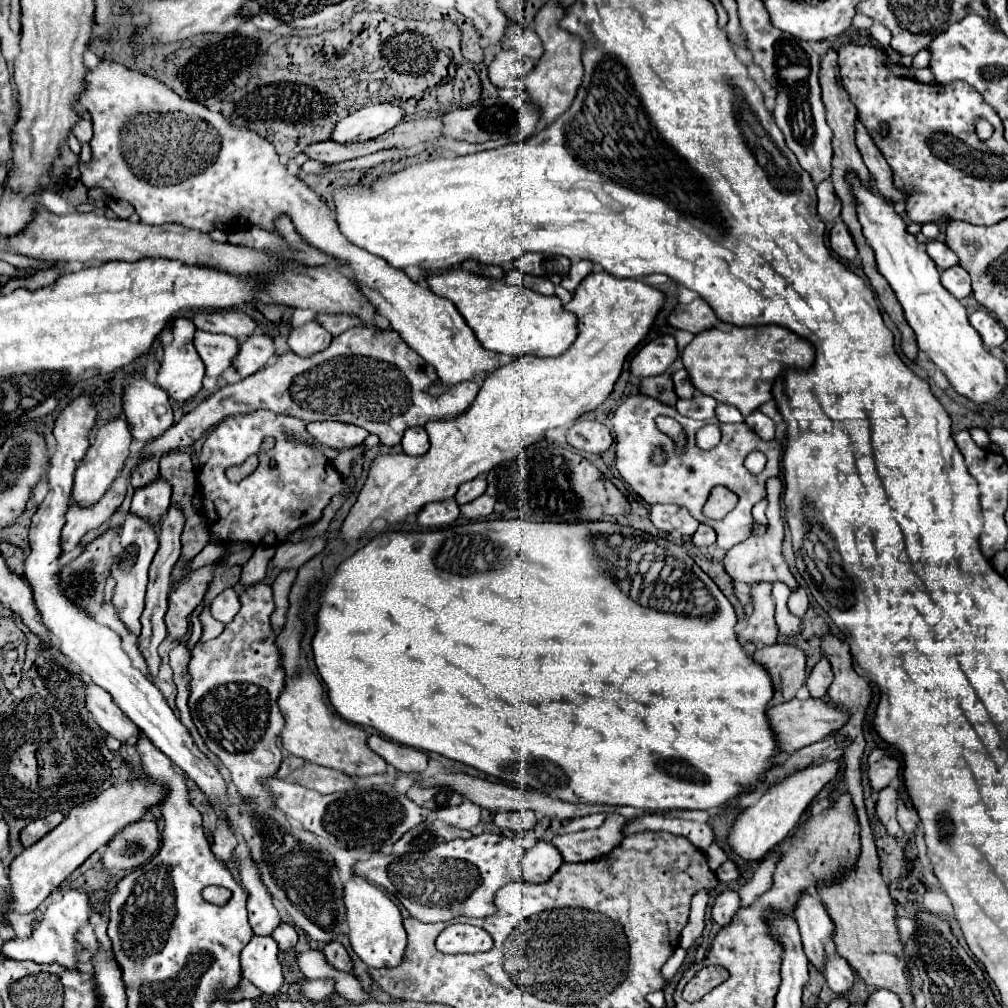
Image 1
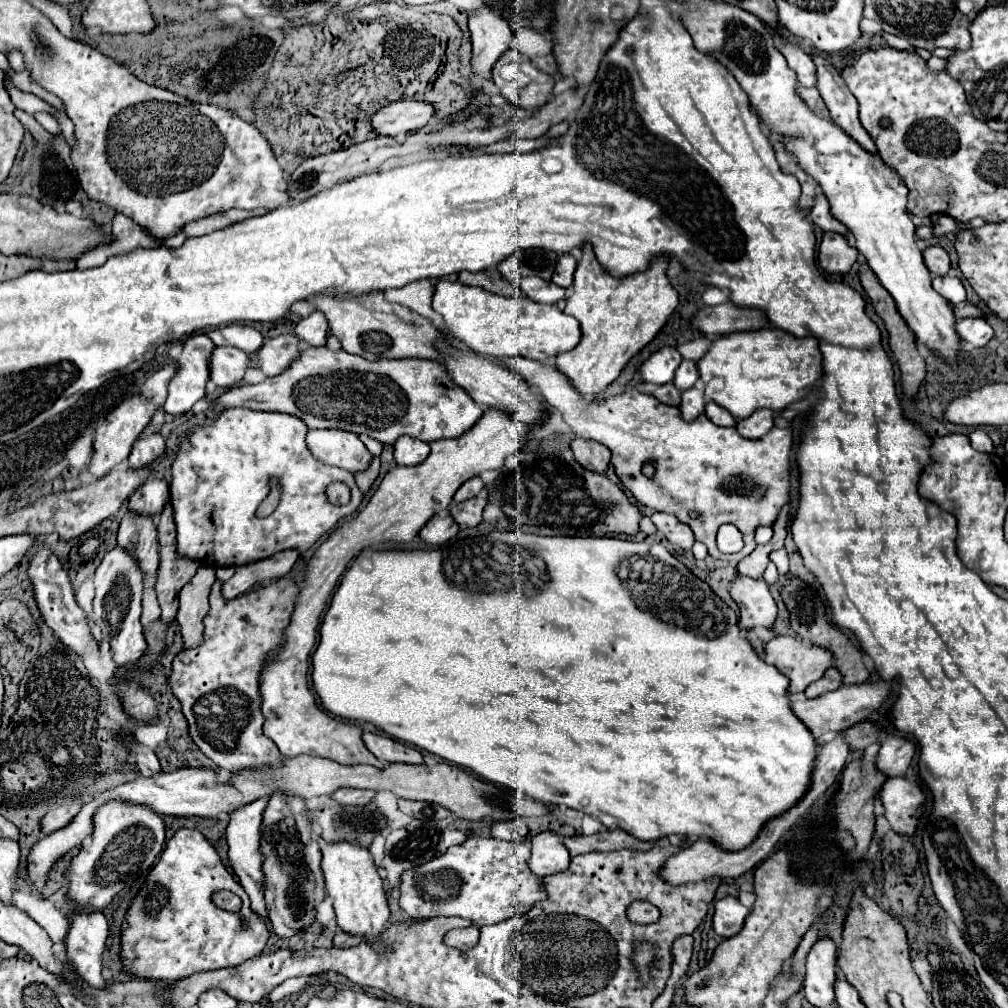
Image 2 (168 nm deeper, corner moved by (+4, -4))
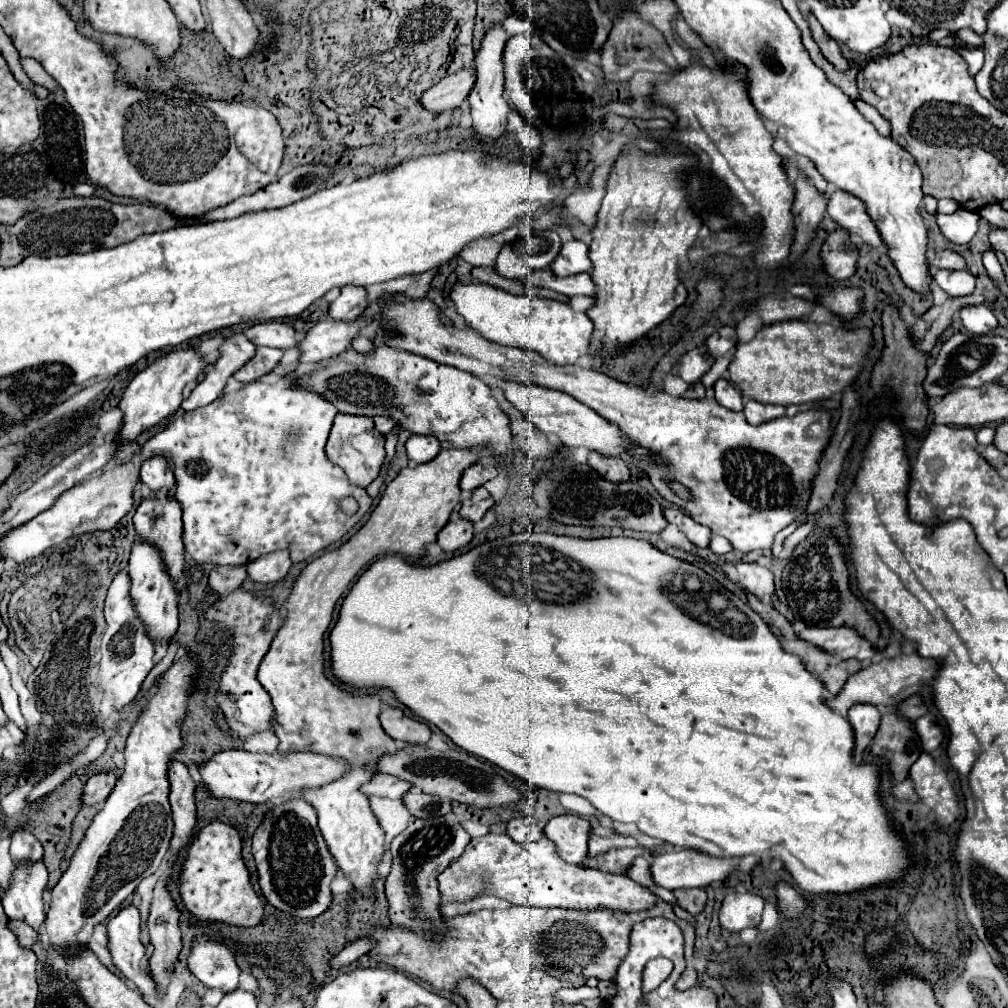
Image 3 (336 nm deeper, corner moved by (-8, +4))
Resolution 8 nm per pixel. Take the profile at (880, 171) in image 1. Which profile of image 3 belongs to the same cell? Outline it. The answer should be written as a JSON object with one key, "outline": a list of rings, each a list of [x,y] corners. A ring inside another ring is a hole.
{"outline":[[[810,14],[810,18],[808,18],[808,22],[810,22],[812,38],[814,38],[814,42],[820,46],[820,50],[822,50],[824,58],[826,58],[832,66],[836,66],[836,68],[838,68],[838,72],[848,72],[848,70],[852,68],[852,64],[842,56],[838,42],[836,42],[836,40],[832,40],[832,38],[824,32],[824,28],[820,28],[818,20],[816,20],[812,14]]]}

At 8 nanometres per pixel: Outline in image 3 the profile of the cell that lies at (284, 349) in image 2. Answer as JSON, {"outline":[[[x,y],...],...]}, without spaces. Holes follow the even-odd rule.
{"outline":[[[368,318],[354,320],[350,324],[336,320],[322,320],[314,324],[302,342],[298,342],[300,362],[302,364],[318,364],[332,356],[338,356],[346,348],[350,348],[350,340],[368,324]]]}

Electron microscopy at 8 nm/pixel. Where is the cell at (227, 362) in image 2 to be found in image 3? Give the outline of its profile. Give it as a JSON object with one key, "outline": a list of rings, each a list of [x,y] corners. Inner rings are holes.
{"outline":[[[258,346],[256,348],[256,356],[252,360],[248,360],[248,364],[244,364],[244,368],[240,368],[240,372],[236,372],[234,378],[240,380],[240,382],[244,382],[244,384],[254,382],[260,376],[268,374],[278,364],[280,358],[282,358],[282,350]]]}

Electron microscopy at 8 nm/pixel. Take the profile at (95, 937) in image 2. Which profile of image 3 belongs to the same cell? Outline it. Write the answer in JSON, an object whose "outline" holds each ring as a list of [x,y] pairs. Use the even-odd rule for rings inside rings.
{"outline":[[[134,906],[122,908],[110,922],[108,930],[108,950],[118,974],[132,982],[144,996],[156,996],[156,984],[146,972],[140,972],[140,960],[146,954],[146,948],[140,942],[140,912]]]}

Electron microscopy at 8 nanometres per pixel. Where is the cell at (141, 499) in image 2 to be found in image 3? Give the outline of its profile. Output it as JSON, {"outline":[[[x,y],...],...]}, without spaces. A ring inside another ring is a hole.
{"outline":[[[166,498],[164,504],[156,504],[152,510],[146,510],[146,500],[138,506],[136,514],[134,514],[134,526],[136,526],[136,534],[144,540],[150,540],[152,544],[156,544],[164,556],[166,562],[166,570],[170,572],[170,576],[174,580],[178,580],[182,576],[184,570],[184,544],[182,544],[182,508],[180,502],[176,498]]]}

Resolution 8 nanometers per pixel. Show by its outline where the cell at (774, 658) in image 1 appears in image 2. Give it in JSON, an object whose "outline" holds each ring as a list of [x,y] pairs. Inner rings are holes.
{"outline":[[[774,636],[766,644],[764,660],[790,678],[790,694],[804,692],[808,684],[820,680],[824,672],[834,666],[828,648],[792,636]]]}

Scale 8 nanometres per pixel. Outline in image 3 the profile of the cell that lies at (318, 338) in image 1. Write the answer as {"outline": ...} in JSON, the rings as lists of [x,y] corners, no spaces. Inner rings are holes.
{"outline":[[[344,286],[342,294],[330,304],[330,308],[328,308],[328,318],[332,318],[332,320],[342,320],[342,322],[352,322],[352,320],[356,320],[366,308],[368,308],[366,290],[364,290],[364,288],[358,288],[358,286]]]}

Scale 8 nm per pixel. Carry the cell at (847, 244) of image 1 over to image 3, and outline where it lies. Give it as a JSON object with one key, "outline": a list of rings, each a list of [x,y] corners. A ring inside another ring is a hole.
{"outline":[[[844,228],[832,232],[824,246],[822,246],[822,260],[824,268],[834,280],[846,280],[856,272],[856,260],[858,260],[858,248],[846,248],[840,250],[840,242],[848,232]]]}

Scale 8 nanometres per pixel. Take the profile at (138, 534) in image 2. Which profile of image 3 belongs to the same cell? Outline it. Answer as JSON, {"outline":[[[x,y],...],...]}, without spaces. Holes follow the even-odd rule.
{"outline":[[[136,538],[134,546],[130,550],[128,572],[132,578],[132,592],[130,594],[132,594],[132,600],[136,604],[136,612],[146,626],[148,636],[152,640],[158,640],[158,638],[170,640],[170,636],[174,636],[174,632],[178,628],[178,608],[176,608],[178,590],[176,590],[172,576],[164,568],[164,558],[160,556],[160,548],[156,548],[148,540]]]}

